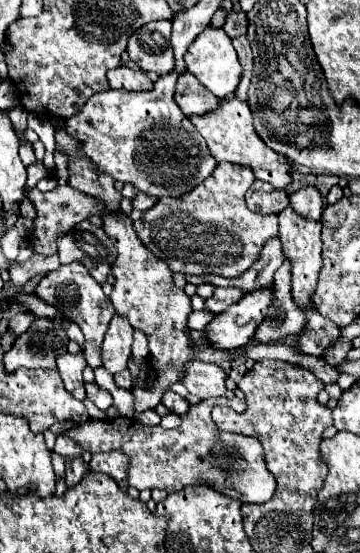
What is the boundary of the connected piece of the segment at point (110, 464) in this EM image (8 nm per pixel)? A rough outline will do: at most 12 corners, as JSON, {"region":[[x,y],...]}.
{"region":[[120,451],[92,455],[90,469],[112,477],[122,491],[128,457]]}

